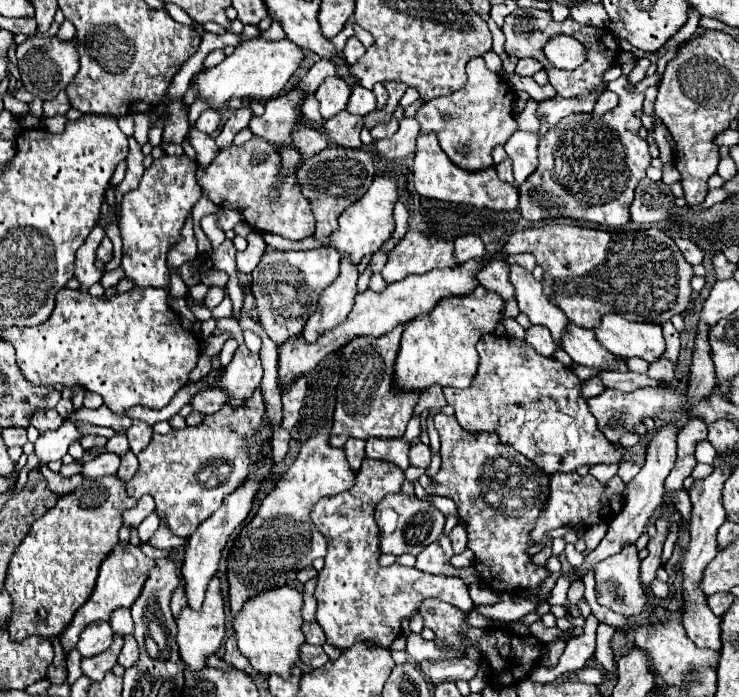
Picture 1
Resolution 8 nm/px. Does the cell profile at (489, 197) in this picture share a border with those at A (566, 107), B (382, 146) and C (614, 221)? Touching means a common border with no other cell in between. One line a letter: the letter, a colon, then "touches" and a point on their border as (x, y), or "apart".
A: apart
B: touches (415, 144)
C: touches (517, 196)

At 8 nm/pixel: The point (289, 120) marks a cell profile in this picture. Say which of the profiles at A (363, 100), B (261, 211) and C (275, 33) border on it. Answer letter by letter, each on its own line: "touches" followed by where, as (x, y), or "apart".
A: apart
B: touches (277, 158)
C: apart

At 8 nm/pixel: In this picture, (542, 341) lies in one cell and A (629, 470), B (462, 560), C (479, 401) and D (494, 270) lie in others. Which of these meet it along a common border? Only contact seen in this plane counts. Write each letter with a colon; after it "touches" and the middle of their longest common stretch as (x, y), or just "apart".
A: apart
B: apart
C: touches (536, 350)
D: apart

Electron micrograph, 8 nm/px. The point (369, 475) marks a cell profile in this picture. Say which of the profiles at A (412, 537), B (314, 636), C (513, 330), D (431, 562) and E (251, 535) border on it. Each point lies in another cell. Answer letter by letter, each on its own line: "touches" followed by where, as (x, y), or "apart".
A: touches (376, 521)
B: touches (322, 630)
C: apart
D: touches (424, 571)
E: touches (318, 502)

